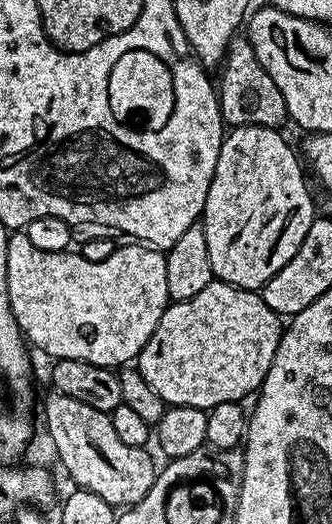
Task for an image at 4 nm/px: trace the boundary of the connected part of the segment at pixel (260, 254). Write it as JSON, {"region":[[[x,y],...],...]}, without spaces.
{"region":[[[273,127],[233,128],[220,145],[216,173],[212,185],[208,185],[208,197],[204,201],[200,226],[208,240],[208,261],[212,261],[214,278],[246,291],[258,291],[273,275],[280,273],[292,257],[296,257],[296,249],[300,249],[304,237],[308,237],[308,229],[316,218],[314,199],[302,176],[299,152],[297,155],[290,148],[282,133]]]}

